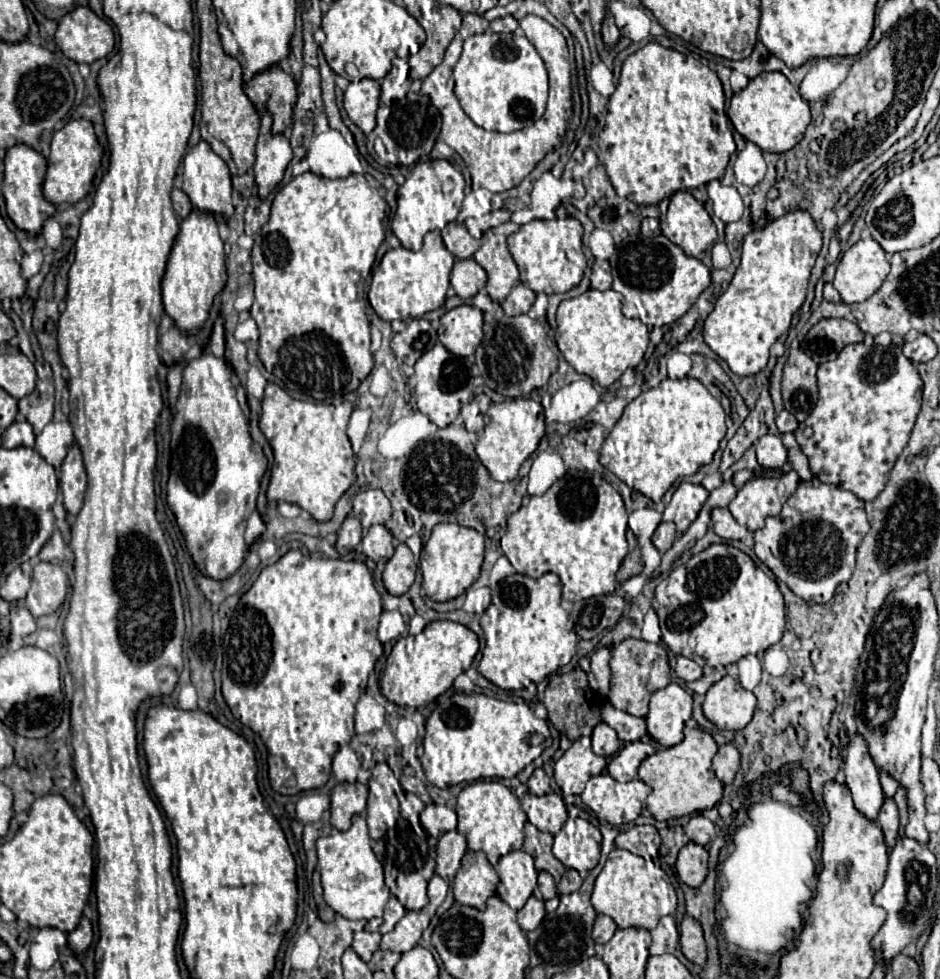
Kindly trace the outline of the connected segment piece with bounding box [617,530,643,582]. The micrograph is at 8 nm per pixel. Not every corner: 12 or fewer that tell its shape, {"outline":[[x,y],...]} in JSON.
{"outline":[[631,530],[627,532],[629,554],[625,556],[617,582],[641,574],[641,550]]}

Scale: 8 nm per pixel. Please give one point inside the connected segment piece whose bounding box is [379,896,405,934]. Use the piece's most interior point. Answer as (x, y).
(394, 911)

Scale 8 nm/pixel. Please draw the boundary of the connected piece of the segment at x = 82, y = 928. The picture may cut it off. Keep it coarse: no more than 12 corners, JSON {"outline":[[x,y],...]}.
{"outline":[[81,918],[79,926],[67,936],[75,954],[89,948],[93,940],[91,922]]}

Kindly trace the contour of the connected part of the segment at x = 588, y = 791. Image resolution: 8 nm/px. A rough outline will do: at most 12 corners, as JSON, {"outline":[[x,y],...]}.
{"outline":[[603,772],[581,798],[601,820],[621,826],[641,814],[651,788]]}

